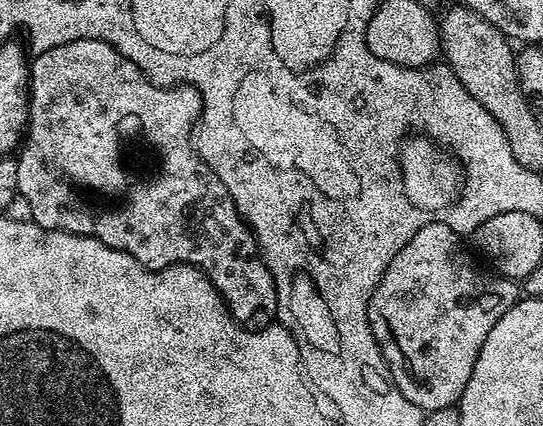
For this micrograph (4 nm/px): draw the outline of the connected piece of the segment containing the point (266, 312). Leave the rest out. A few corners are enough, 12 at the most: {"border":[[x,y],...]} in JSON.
{"border":[[95,39],[32,58],[32,221],[193,265],[238,324],[269,268],[193,148],[201,97]]}

